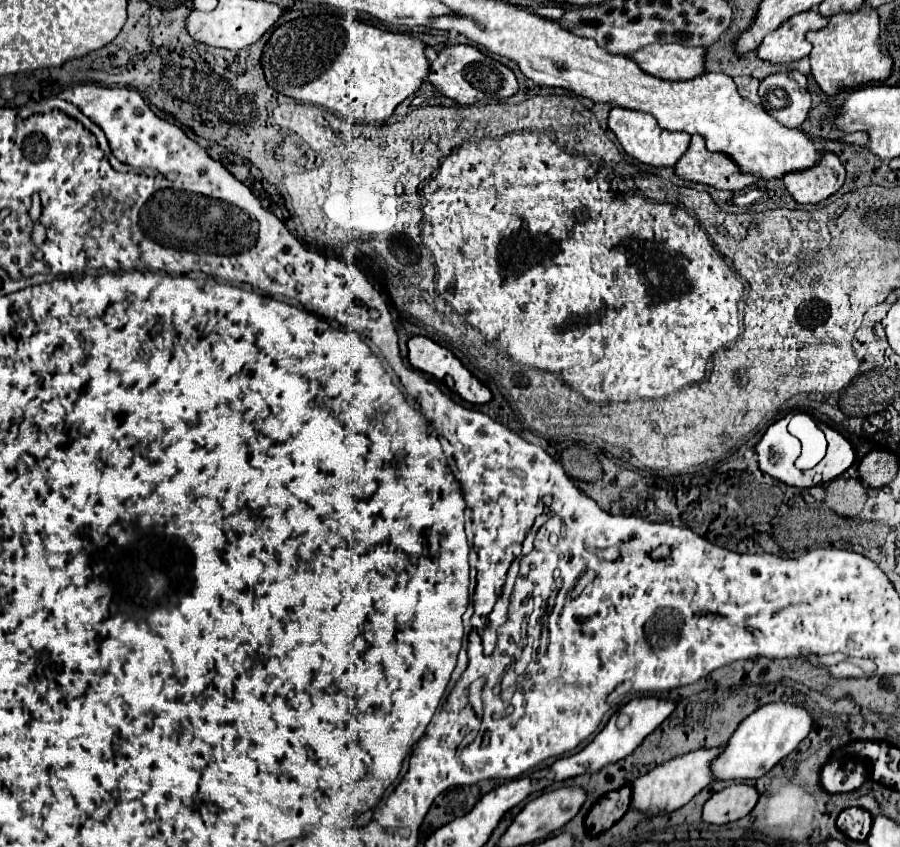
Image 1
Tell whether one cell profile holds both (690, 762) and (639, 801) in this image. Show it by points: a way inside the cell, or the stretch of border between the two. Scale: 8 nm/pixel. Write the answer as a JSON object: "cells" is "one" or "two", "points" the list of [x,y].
{"cells":"one","points":[[662,777]]}

